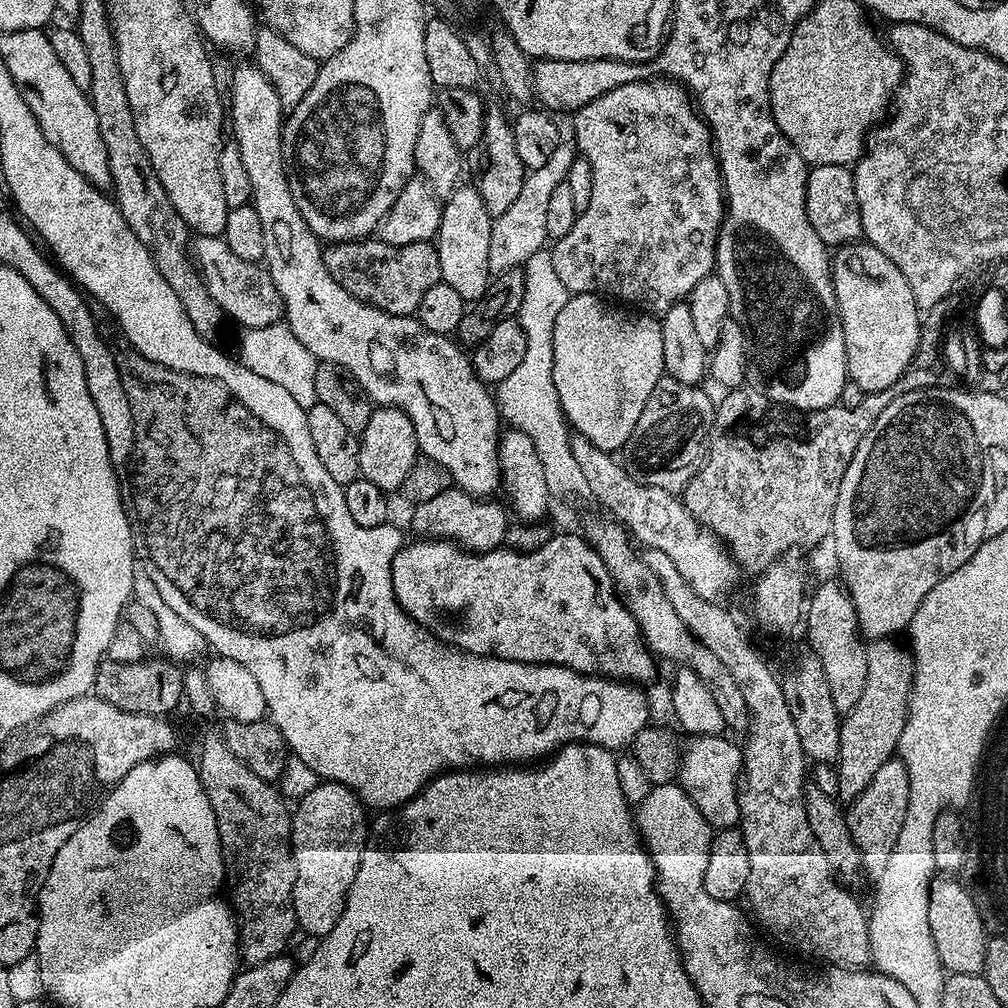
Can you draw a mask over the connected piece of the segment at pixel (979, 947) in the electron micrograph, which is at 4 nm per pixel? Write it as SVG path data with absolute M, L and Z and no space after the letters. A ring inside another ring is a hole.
M948 874L941 877L941 880L940 877L933 879L928 891L928 925L940 964L948 974L983 973L990 936L979 916L974 898L959 879Z

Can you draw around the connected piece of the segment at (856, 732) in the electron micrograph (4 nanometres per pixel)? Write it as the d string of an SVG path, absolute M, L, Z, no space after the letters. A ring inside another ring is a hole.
M896 638L873 640L867 645L866 686L862 698L854 710L850 710L840 722L840 745L834 767L838 774L839 799L855 800L870 784L870 778L878 774L882 762L893 759L900 747L900 739L908 721L908 700L912 696L912 679L916 673L916 661L911 651L900 645Z

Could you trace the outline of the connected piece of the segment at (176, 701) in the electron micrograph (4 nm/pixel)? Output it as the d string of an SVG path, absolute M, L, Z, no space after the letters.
M145 658L138 662L114 662L105 659L96 675L95 695L110 702L110 706L118 706L118 710L167 717L168 712L182 704L184 674L179 663L172 663L165 658L157 659Z

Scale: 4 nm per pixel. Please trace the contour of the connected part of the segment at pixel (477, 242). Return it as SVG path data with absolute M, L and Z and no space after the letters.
M464 182L443 201L440 225L434 241L438 250L438 262L442 266L443 283L454 286L466 302L475 302L485 296L490 283L490 230L493 216L482 202L482 194L471 183Z

